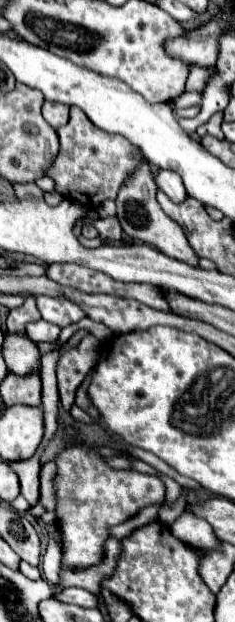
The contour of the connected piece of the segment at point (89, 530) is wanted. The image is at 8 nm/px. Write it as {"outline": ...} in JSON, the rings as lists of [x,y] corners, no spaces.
{"outline":[[[73,445],[63,449],[55,459],[59,473],[57,489],[57,519],[63,533],[63,561],[83,569],[95,565],[103,555],[103,541],[109,537],[109,527],[123,523],[141,507],[161,503],[165,487],[159,477],[137,471],[117,471],[103,463],[103,457],[93,445]]]}

